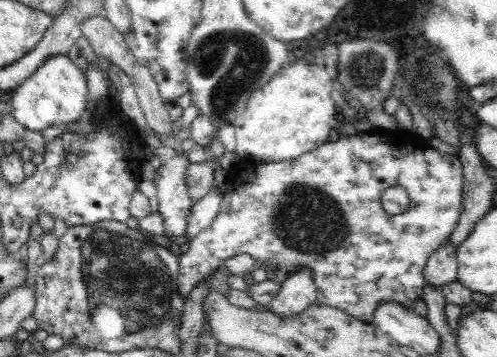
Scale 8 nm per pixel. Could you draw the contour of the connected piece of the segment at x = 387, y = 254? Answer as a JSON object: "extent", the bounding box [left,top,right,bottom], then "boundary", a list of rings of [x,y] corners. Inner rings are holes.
{"extent":[177,131,464,324],"boundary":[[[377,131],[346,136],[340,135],[340,138],[336,141],[322,143],[313,151],[304,153],[297,159],[264,164],[242,162],[230,169],[229,172],[229,183],[233,188],[229,194],[224,195],[223,204],[221,204],[221,210],[217,218],[210,224],[209,228],[195,236],[190,241],[190,246],[180,255],[180,278],[177,279],[177,282],[179,282],[179,294],[183,296],[183,299],[188,296],[189,290],[196,286],[196,281],[199,281],[209,272],[215,272],[223,268],[223,264],[227,259],[241,253],[249,253],[262,265],[272,262],[277,269],[286,273],[295,271],[295,269],[312,269],[313,281],[317,284],[316,301],[318,303],[344,311],[357,319],[357,322],[371,324],[373,312],[381,300],[393,300],[393,302],[407,306],[407,308],[412,308],[414,302],[421,299],[424,268],[427,261],[433,255],[433,251],[437,251],[437,247],[441,247],[445,243],[444,241],[452,235],[461,215],[464,173],[460,159],[454,154],[442,154],[434,148],[418,142],[418,138],[411,132],[396,136],[385,135]],[[395,187],[404,188],[407,191],[409,205],[399,215],[389,215],[381,208],[381,195],[383,191]]]}

